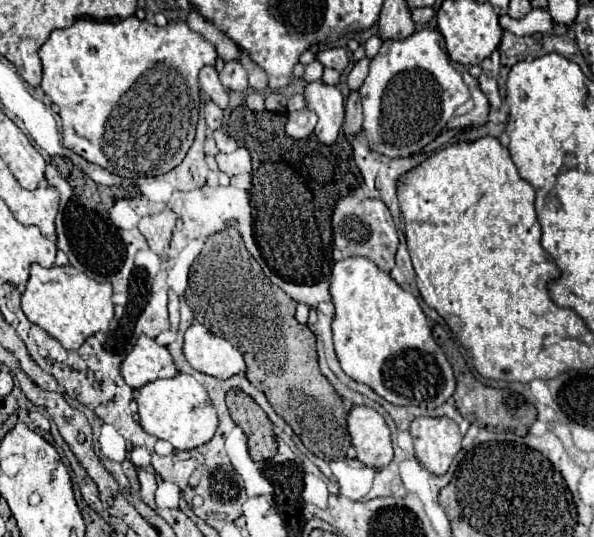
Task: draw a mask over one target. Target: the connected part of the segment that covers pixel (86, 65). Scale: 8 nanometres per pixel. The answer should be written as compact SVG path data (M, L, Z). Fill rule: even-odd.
M128 16L120 22L112 20L90 20L90 18L80 18L76 20L70 28L54 30L50 38L44 42L40 48L40 58L42 58L42 68L44 68L44 78L40 88L50 96L52 104L58 106L58 114L62 118L62 142L66 148L74 150L80 154L84 160L98 164L106 168L108 172L114 172L116 176L124 178L140 178L140 176L158 176L170 172L170 168L176 168L182 162L182 156L190 150L190 144L194 142L196 134L196 124L198 124L198 110L200 110L200 86L198 86L198 72L204 66L214 66L218 60L218 52L214 44L210 44L202 34L194 34L184 22L170 20L166 28L160 28L156 24L150 24L146 20L138 20L136 16Z

